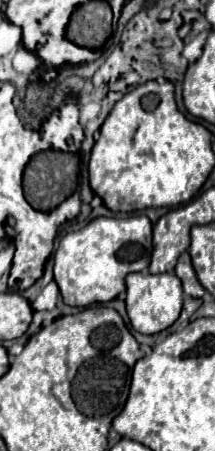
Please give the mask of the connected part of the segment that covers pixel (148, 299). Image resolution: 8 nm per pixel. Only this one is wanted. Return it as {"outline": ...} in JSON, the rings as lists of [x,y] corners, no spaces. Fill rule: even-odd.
{"outline":[[[146,271],[130,273],[126,277],[126,309],[130,323],[136,331],[144,335],[160,333],[168,329],[182,311],[182,281],[176,277],[176,273],[160,273],[152,275]]]}

